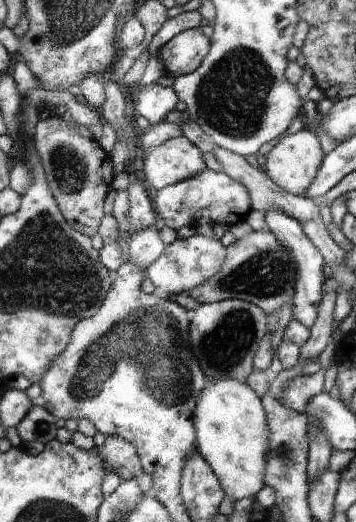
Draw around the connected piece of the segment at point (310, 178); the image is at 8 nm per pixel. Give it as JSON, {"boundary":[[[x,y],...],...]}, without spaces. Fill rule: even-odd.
{"boundary":[[[304,127],[295,134],[283,137],[279,143],[273,146],[266,155],[263,169],[287,193],[303,195],[305,191],[311,188],[313,181],[316,179],[323,157],[326,157],[326,155],[323,153],[323,149],[321,149],[317,137],[315,137],[315,132],[308,127]]]}

